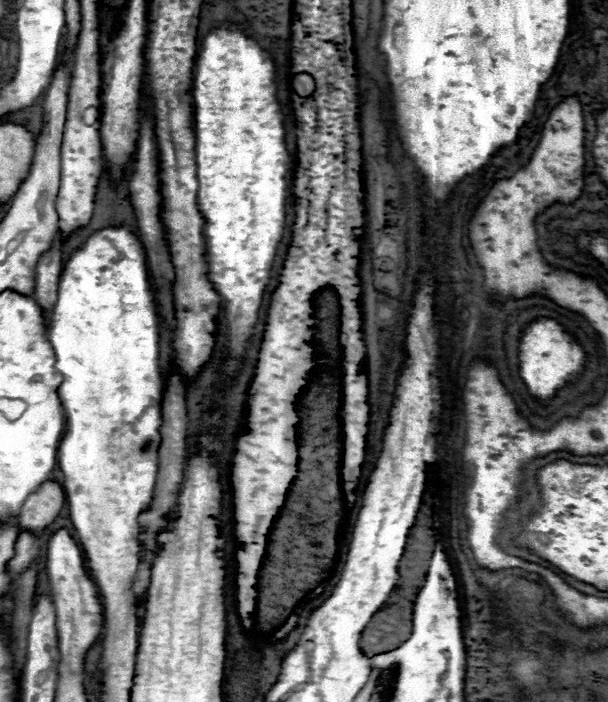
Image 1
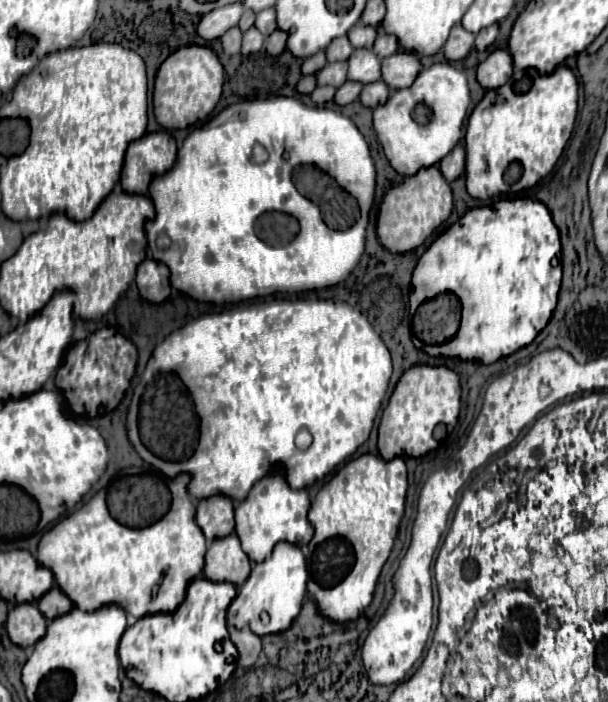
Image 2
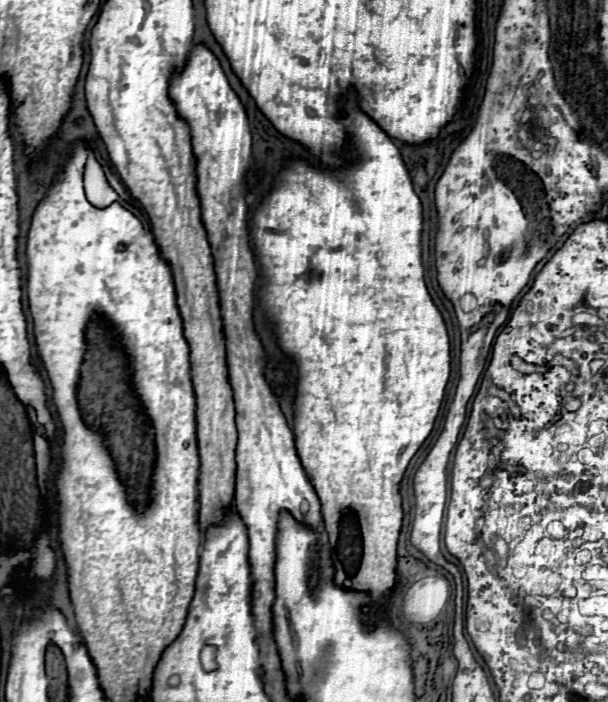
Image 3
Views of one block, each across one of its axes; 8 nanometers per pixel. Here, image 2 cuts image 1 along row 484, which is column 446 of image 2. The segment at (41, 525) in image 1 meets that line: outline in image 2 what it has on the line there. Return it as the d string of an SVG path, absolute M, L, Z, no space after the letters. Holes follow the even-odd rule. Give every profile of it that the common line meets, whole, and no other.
M460 24L452 28L450 32L450 38L448 42L444 44L444 56L446 60L450 62L458 62L458 60L464 60L470 52L470 48L474 46L474 34L472 32L466 32Z

